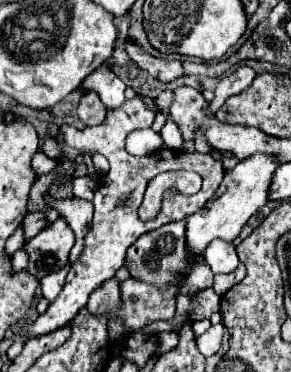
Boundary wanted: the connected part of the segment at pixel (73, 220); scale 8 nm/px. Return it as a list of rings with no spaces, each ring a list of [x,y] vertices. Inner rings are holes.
[[[49,193],[45,195],[46,202],[58,210],[60,216],[66,218],[68,226],[72,229],[75,235],[75,244],[70,252],[70,264],[74,264],[80,254],[82,254],[82,248],[84,248],[84,236],[88,234],[88,230],[91,228],[91,223],[94,215],[94,206],[91,201],[82,199],[82,202],[78,198],[72,197],[66,200],[54,199]]]

